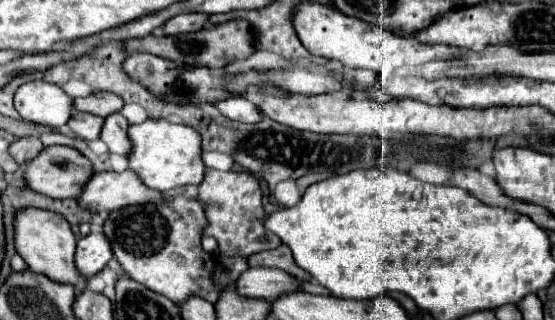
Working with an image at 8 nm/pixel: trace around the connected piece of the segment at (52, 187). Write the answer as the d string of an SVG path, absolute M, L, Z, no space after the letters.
M66 145L44 147L34 159L26 161L22 169L24 169L24 179L28 187L52 199L68 199L68 197L76 199L82 187L86 185L86 181L94 175L90 161L86 161L86 157L80 151L76 151L74 147L66 147Z

